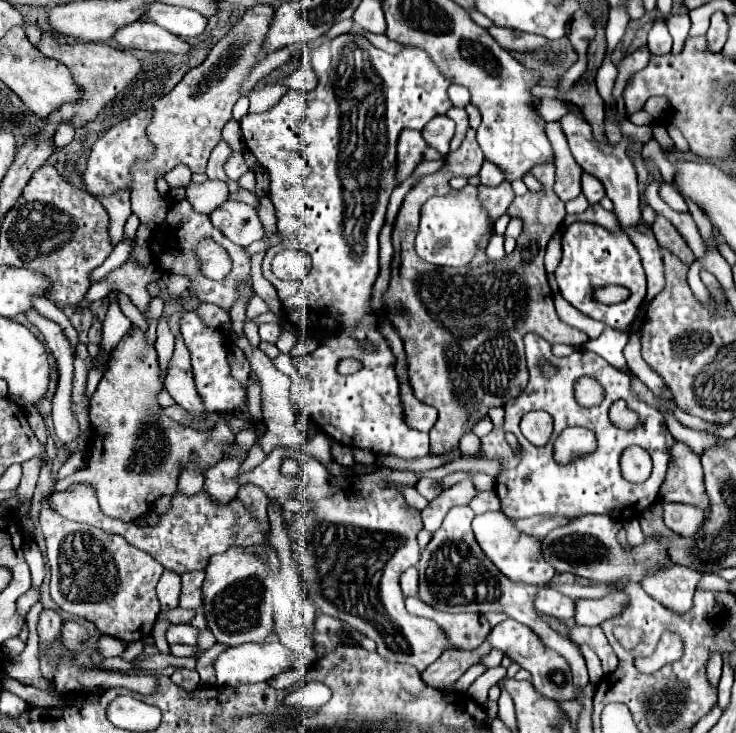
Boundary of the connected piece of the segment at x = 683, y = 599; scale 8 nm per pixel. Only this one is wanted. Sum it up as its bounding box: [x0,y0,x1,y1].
[642,564,704,612]

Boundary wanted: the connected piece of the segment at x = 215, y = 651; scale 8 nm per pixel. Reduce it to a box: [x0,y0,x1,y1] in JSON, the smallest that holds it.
[196,644,226,688]

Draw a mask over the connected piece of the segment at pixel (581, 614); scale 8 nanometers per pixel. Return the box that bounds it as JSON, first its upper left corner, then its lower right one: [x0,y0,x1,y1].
[574,592,628,626]

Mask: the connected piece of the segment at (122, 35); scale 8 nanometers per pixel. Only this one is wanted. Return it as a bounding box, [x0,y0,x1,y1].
[114,20,188,54]

